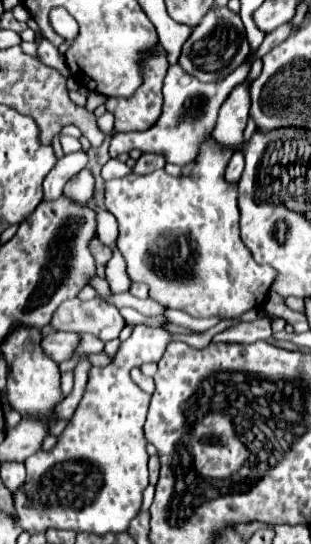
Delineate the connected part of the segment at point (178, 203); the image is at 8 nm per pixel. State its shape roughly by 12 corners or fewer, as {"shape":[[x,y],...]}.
{"shape":[[232,153],[106,183],[132,281],[192,317],[260,309]]}

